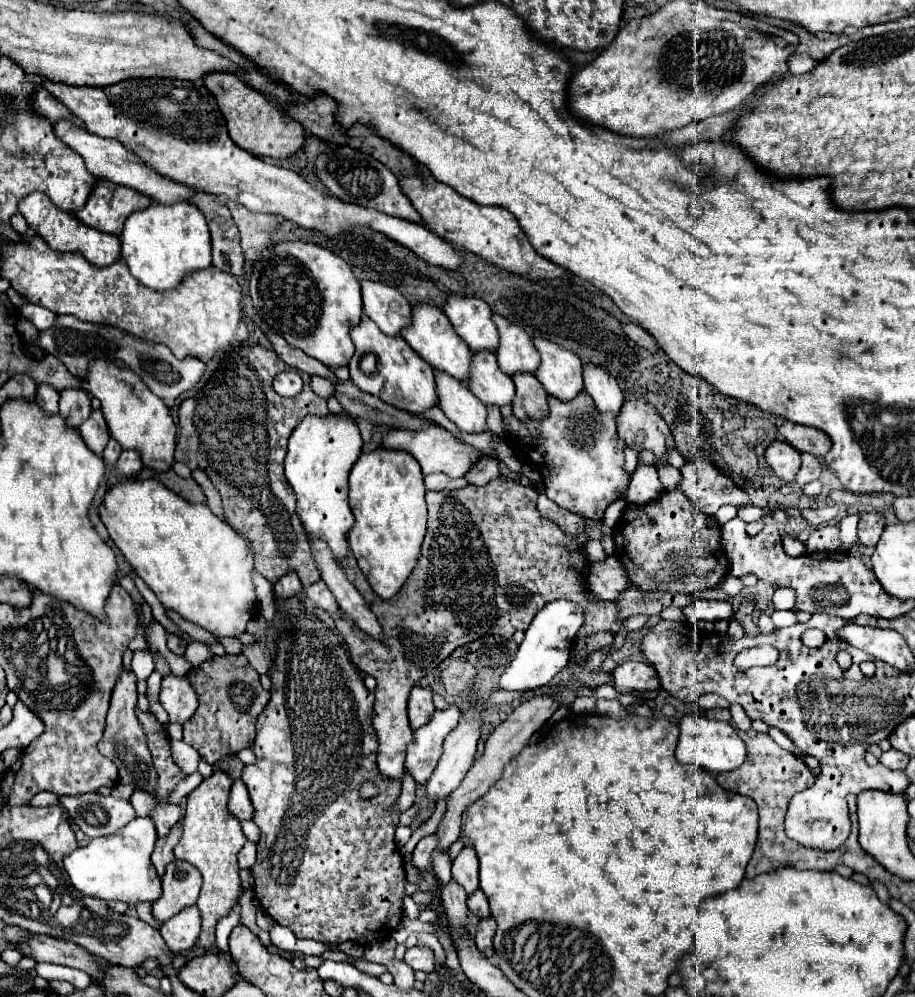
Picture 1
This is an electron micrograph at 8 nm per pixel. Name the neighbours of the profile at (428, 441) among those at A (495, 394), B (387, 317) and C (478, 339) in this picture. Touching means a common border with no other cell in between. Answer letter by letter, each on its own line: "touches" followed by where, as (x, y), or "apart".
A: apart
B: apart
C: apart

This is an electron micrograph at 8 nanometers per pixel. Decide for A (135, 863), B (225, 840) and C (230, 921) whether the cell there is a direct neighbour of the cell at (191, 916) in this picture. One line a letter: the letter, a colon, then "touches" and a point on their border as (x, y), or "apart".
A: apart
B: touches (201, 923)
C: apart

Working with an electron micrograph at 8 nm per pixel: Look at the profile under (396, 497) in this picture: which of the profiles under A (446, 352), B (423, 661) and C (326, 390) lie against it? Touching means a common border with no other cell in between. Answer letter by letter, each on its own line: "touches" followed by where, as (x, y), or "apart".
A: apart
B: touches (410, 571)
C: apart

